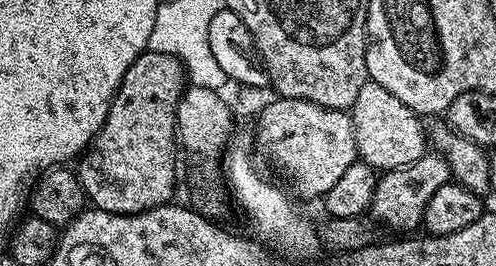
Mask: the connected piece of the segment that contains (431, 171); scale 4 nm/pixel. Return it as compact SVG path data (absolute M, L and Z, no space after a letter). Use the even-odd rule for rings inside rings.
M426 151L419 159L415 159L415 163L402 169L386 169L378 176L368 212L372 220L386 230L398 229L401 232L398 234L412 234L422 228L425 208L427 203L431 203L431 195L435 195L439 187L450 184L450 181L449 164L444 156L437 154L436 157L433 151Z

